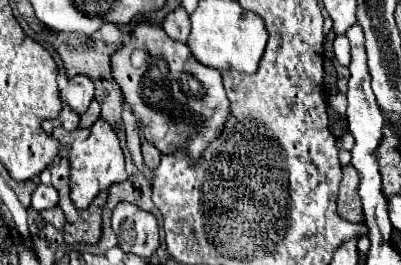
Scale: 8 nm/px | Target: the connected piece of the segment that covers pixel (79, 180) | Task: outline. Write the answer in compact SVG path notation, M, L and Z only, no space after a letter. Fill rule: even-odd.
M98 119L88 129L78 129L72 133L62 131L62 127L56 127L52 135L54 135L54 139L58 139L60 145L64 145L68 149L70 199L76 209L88 207L100 191L106 191L110 185L122 183L128 179L126 169L124 169L124 153L120 149L120 141L118 141L114 129L104 119Z

